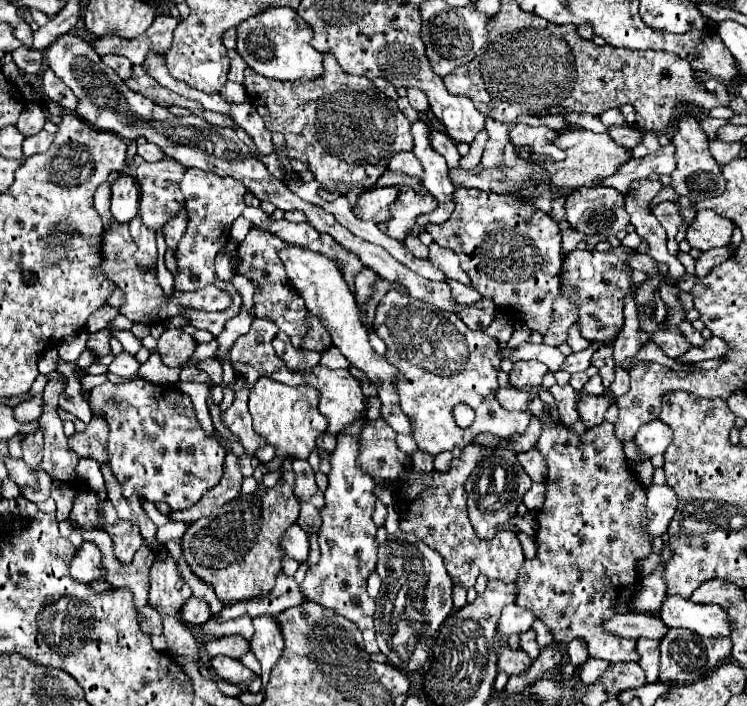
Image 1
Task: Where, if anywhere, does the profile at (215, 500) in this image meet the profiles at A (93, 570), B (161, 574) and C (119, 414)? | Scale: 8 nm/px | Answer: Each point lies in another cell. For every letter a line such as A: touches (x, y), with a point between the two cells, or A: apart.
A: apart
B: apart
C: touches (208, 491)

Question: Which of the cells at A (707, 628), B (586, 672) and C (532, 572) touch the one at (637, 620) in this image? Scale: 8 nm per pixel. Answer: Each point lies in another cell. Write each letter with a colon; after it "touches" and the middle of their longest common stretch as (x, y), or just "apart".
A: touches (663, 622)
B: apart
C: touches (614, 633)

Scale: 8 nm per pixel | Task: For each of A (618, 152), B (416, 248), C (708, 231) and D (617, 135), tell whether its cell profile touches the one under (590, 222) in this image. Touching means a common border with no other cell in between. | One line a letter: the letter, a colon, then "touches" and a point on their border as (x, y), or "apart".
A: touches (584, 186)
B: apart
C: apart
D: apart

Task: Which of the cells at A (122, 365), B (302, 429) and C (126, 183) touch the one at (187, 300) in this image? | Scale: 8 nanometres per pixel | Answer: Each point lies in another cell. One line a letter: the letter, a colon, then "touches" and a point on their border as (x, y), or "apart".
A: apart
B: apart
C: touches (119, 222)

